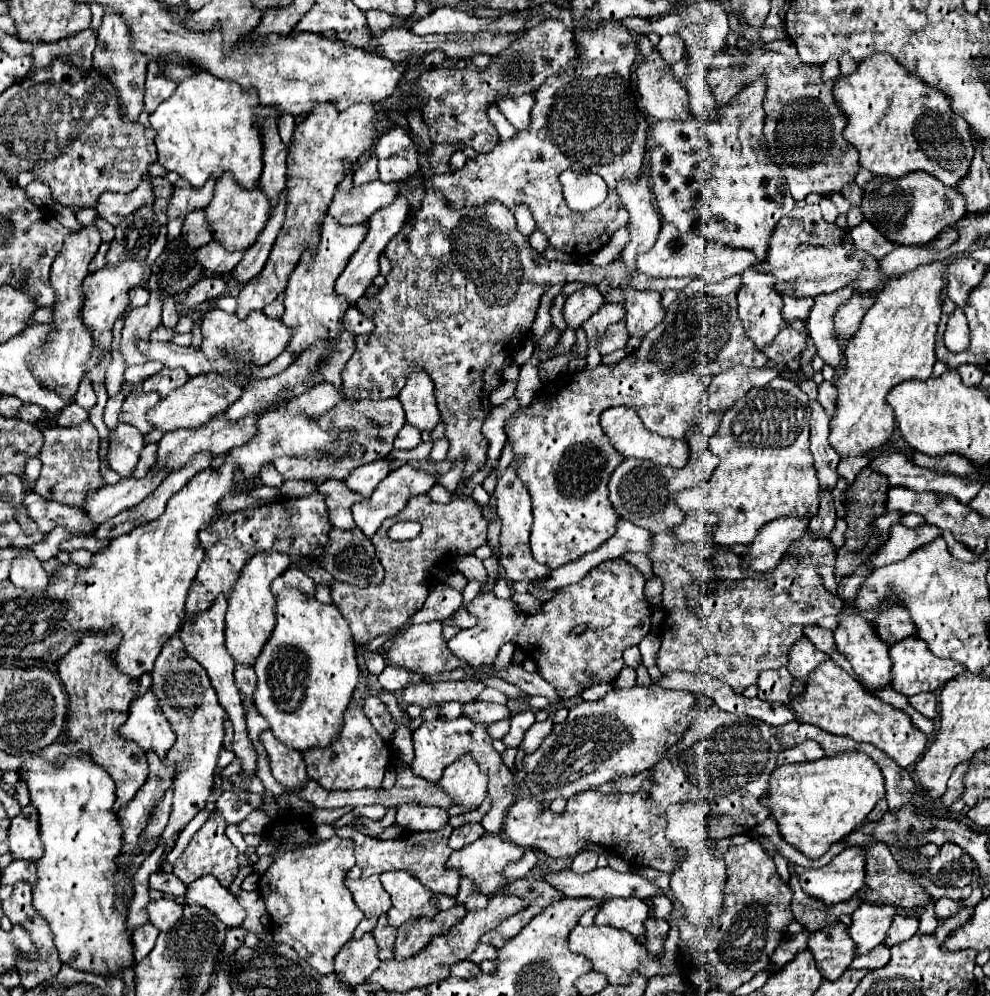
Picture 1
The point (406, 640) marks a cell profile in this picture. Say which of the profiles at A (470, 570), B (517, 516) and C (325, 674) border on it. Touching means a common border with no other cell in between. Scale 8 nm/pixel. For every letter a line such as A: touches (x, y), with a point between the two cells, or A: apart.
A: apart
B: apart
C: apart

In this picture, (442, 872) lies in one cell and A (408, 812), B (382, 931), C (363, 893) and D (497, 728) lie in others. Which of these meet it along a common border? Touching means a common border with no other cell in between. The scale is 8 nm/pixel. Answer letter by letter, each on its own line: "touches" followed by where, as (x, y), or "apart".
A: touches (430, 830)
B: apart
C: touches (369, 876)
D: apart

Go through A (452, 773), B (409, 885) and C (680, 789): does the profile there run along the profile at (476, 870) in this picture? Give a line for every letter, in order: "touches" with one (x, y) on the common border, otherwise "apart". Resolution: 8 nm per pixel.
A: apart
B: apart
C: touches (514, 842)

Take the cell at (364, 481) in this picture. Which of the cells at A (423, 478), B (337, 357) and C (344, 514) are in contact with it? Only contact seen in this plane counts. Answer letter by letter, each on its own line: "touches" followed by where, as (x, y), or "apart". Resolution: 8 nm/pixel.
A: touches (378, 483)
B: apart
C: touches (353, 491)

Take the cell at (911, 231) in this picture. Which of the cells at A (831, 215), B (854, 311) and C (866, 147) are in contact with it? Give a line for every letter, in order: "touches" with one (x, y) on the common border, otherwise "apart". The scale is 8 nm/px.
A: apart
B: apart
C: touches (916, 171)

